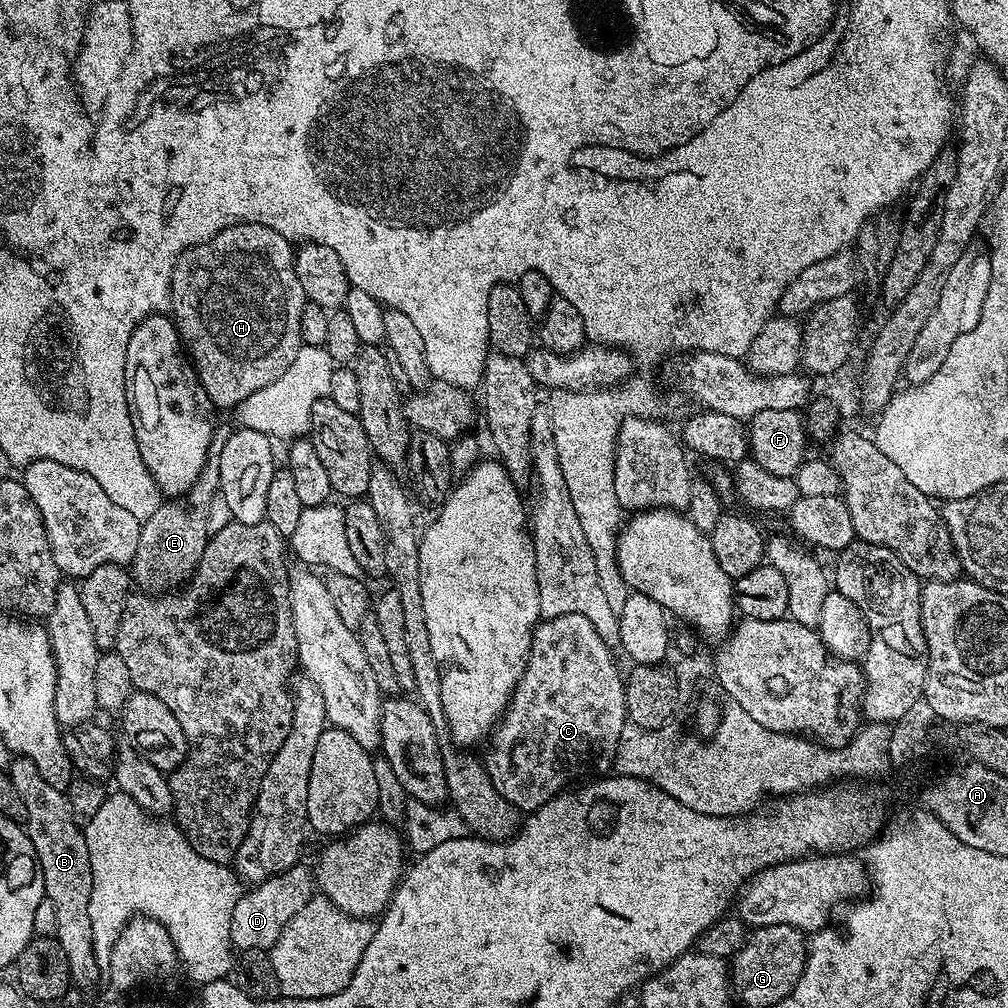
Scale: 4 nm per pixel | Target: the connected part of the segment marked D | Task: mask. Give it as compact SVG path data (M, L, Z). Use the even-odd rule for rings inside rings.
M297 864L282 875L274 875L268 880L257 883L255 888L256 890L247 889L241 893L231 915L229 941L240 952L250 949L265 951L276 944L277 938L285 929L286 922L298 914L298 911L312 899L314 874L310 866L308 868L303 864Z

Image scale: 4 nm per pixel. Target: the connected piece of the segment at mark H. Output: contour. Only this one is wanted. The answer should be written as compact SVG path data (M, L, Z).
M235 224L205 244L187 248L172 271L170 315L180 342L217 409L243 405L250 394L271 389L275 380L288 372L302 349L302 310L305 306L302 282L298 282L293 241L278 230L261 224Z

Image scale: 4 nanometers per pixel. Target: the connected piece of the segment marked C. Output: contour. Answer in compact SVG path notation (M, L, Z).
M562 614L549 620L541 619L536 625L536 630L532 635L532 653L528 656L528 665L524 671L524 676L520 679L520 684L516 687L516 692L512 695L512 701L508 704L508 709L504 712L504 717L496 725L487 741L488 753L482 756L482 763L485 772L488 773L490 782L510 802L515 808L520 809L521 813L531 814L537 812L546 802L550 802L554 797L559 796L561 792L569 787L571 780L576 780L579 776L588 776L584 778L600 778L613 771L616 751L619 748L619 740L624 737L626 729L626 717L628 707L624 705L624 690L626 687L625 677L620 676L620 668L616 665L616 660L612 657L612 652L608 649L605 633L590 622L582 614Z

